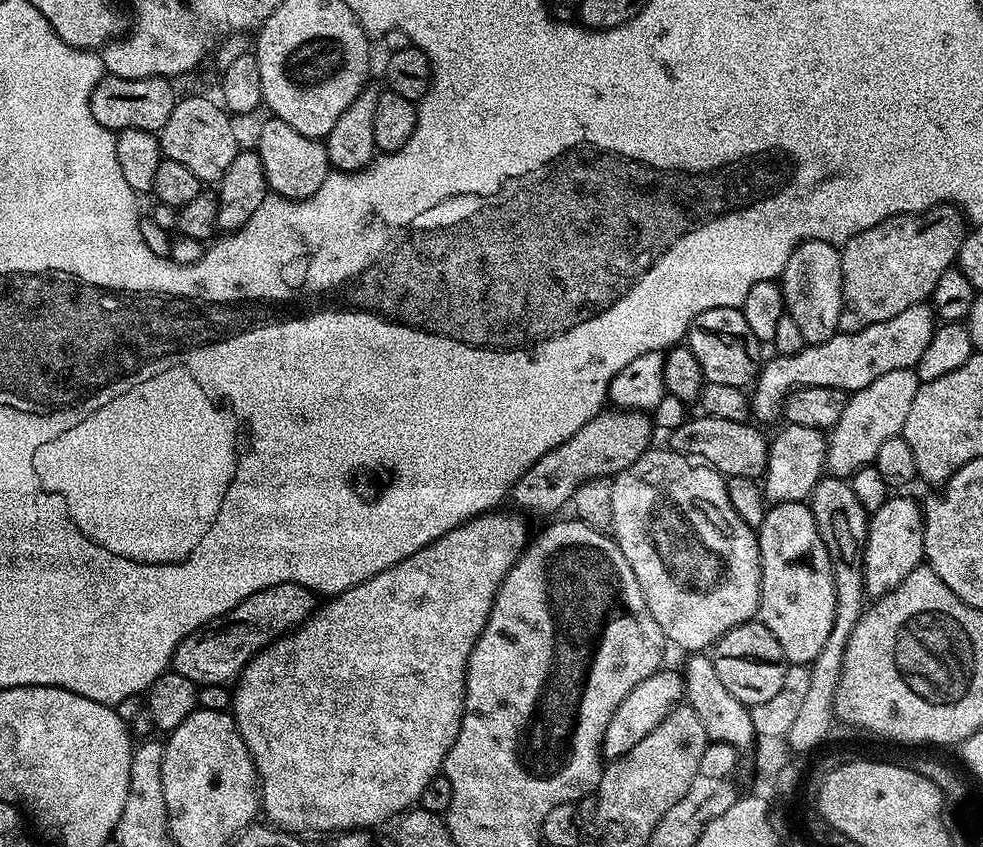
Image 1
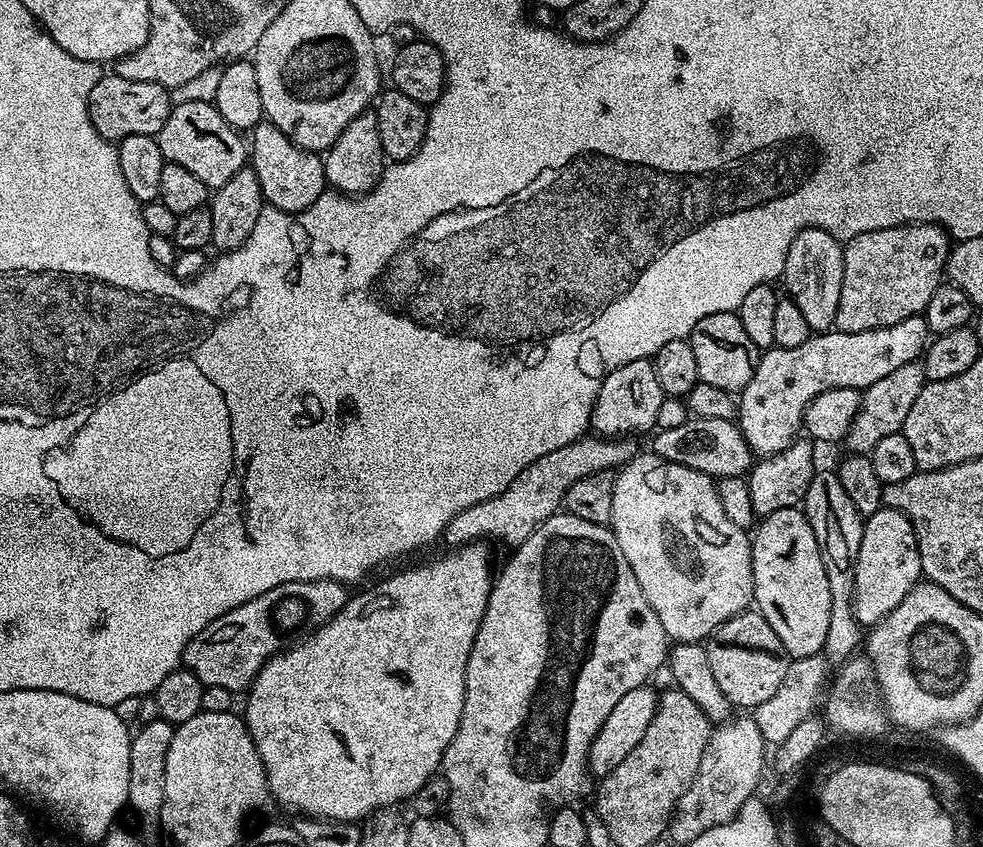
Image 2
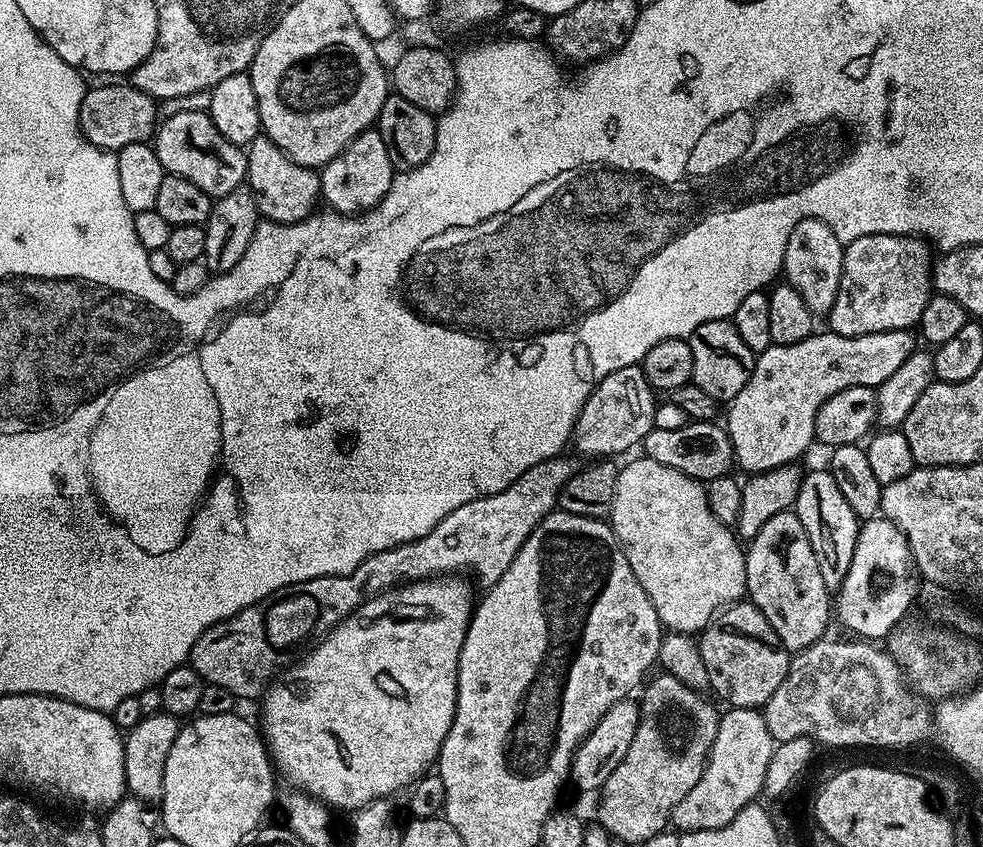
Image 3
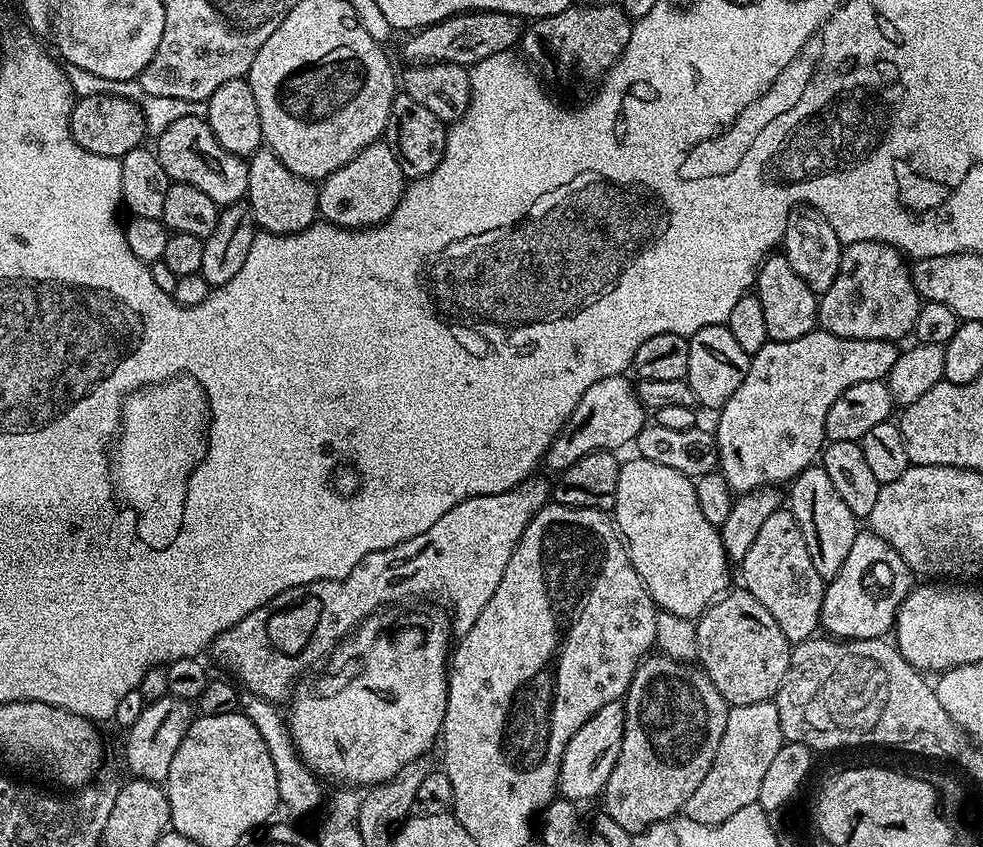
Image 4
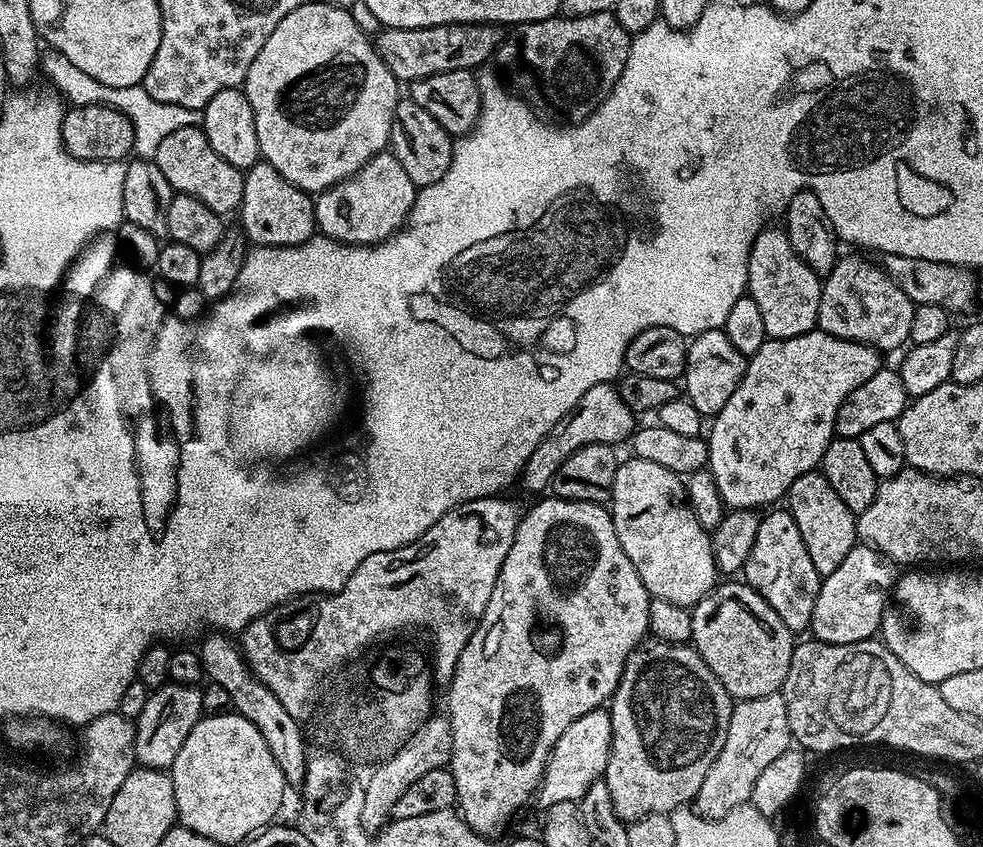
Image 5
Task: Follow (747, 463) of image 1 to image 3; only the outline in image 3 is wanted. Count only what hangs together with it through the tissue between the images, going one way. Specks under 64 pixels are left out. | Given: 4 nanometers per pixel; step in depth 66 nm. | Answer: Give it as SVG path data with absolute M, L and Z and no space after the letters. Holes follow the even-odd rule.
M698 420L686 426L678 426L678 430L658 430L652 427L642 445L643 455L701 482L729 475L734 468L732 443L727 427L720 425L719 428L718 425L716 422Z

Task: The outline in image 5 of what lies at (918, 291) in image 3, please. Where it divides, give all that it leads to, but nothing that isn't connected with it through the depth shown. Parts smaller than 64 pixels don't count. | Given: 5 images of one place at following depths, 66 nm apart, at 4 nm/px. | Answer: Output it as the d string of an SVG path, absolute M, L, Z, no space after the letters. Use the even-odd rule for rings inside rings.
M841 255L828 275L823 277L818 302L819 331L834 338L868 344L887 354L909 343L910 322L916 305L900 287L888 277L879 263L871 264L867 255Z

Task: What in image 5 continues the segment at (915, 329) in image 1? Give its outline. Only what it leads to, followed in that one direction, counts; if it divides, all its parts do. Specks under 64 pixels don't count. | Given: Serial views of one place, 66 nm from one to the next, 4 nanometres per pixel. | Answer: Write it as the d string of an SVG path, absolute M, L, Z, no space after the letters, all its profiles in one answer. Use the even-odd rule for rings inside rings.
M813 330L785 340L765 340L756 353L747 357L748 365L738 390L730 394L730 402L711 421L706 432L708 462L706 467L718 482L718 494L728 510L764 510L775 500L783 501L790 486L802 474L820 468L826 446L836 436L838 406L862 382L874 378L882 367L882 356L868 344L834 338L830 334Z

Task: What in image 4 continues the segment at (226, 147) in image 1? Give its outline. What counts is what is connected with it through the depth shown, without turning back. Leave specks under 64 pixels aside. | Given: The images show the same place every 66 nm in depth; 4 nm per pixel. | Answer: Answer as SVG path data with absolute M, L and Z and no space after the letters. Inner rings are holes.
M196 116L180 118L157 135L154 142L156 157L162 162L162 170L166 170L169 181L203 190L221 206L239 204L247 197L248 160L230 154L230 150L214 138L214 130L210 130L207 119Z

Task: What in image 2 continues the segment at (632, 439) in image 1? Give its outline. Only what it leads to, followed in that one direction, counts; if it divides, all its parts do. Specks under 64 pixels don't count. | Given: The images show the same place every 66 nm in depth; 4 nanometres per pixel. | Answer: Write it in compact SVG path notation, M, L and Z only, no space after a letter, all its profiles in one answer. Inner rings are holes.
M585 434L566 446L558 446L558 450L550 450L550 454L542 454L542 458L538 458L538 462L530 462L530 466L526 466L526 470L522 470L522 474L518 474L518 478L514 478L514 482L510 482L510 486L506 486L506 490L502 490L502 494L498 494L494 498L486 498L486 502L470 506L466 510L462 510L462 514L455 516L444 528L443 543L448 543L448 546L459 546L501 540L504 544L515 546L526 542L526 538L530 538L530 534L534 534L534 530L538 530L538 526L542 526L542 522L546 522L551 516L556 515L564 503L566 490L570 490L570 486L574 486L574 482L586 478L586 474L598 474L619 469L637 455L638 448L635 448L631 444L632 442L628 438L605 438L595 434Z

